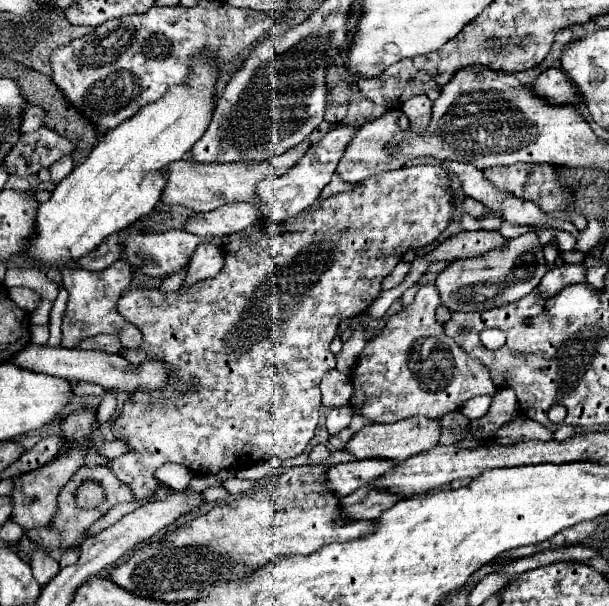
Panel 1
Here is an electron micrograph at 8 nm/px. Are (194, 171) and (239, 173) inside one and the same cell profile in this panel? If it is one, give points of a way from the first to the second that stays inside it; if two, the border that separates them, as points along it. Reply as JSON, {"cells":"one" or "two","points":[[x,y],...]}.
{"cells":"one","points":[[217,170]]}

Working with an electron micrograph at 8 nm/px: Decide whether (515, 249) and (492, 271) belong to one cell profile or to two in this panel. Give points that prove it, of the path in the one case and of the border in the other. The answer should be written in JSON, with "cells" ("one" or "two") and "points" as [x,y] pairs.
{"cells":"one","points":[[495,272]]}

